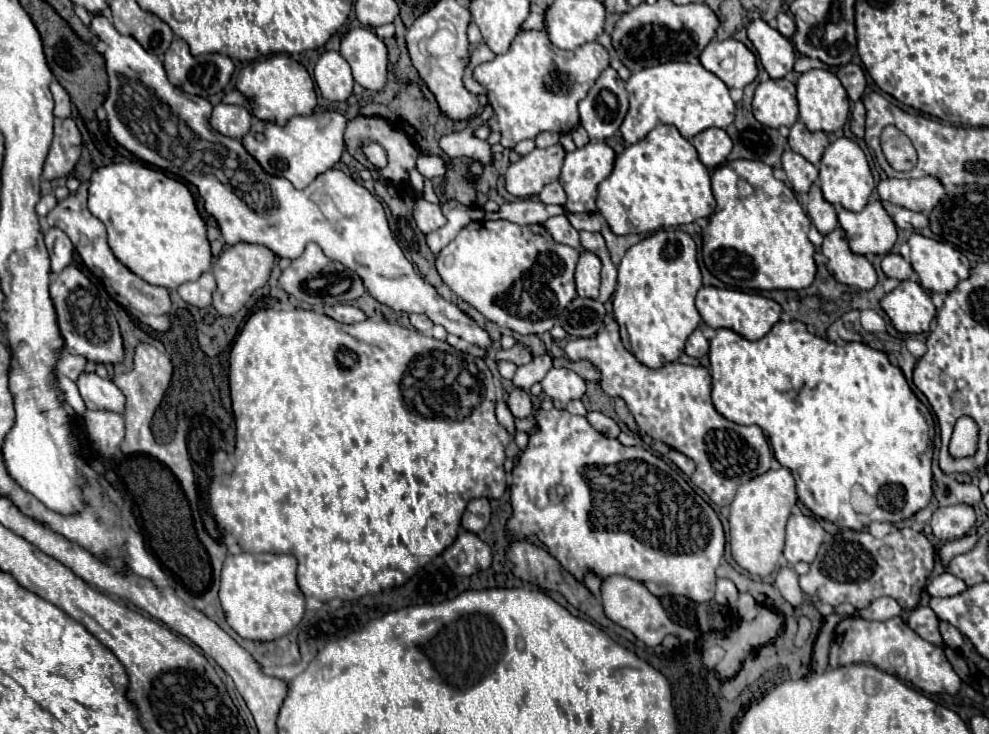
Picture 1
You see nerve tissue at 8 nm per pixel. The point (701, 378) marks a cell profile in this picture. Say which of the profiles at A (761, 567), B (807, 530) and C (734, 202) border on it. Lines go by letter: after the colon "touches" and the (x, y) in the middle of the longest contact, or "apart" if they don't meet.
A: touches (747, 481)
B: apart
C: apart

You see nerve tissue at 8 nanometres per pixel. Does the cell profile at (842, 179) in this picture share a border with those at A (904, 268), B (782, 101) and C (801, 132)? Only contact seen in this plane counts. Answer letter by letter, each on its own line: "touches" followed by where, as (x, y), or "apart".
A: apart
B: apart
C: touches (824, 152)

